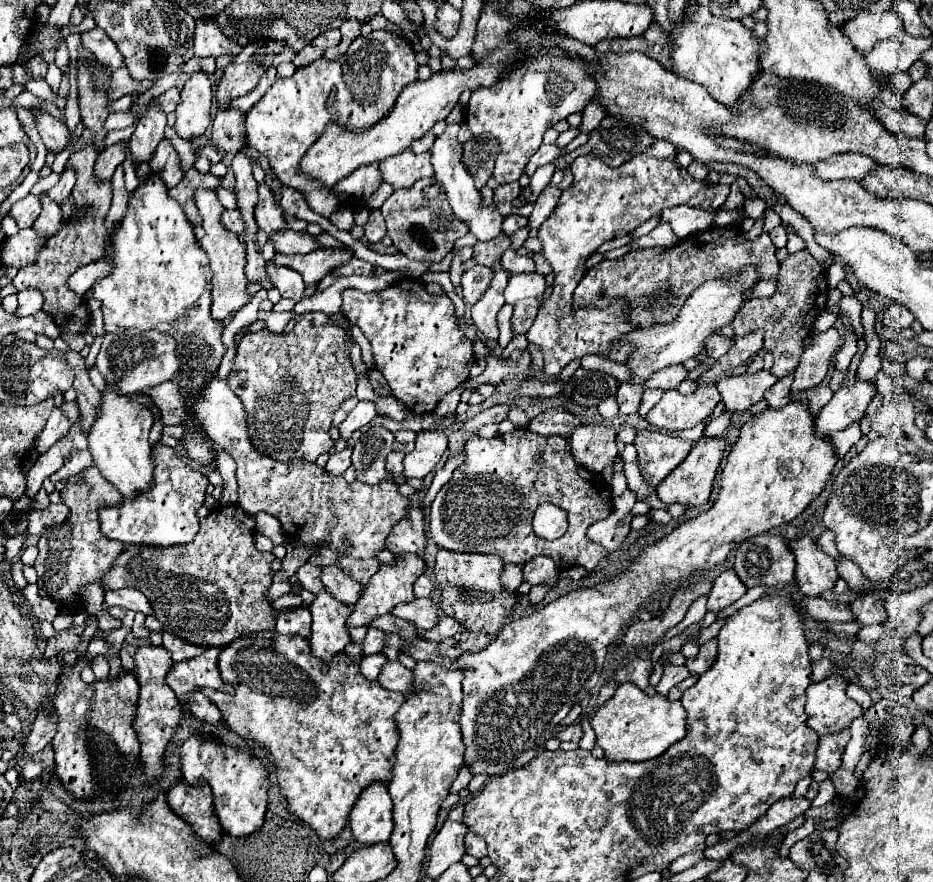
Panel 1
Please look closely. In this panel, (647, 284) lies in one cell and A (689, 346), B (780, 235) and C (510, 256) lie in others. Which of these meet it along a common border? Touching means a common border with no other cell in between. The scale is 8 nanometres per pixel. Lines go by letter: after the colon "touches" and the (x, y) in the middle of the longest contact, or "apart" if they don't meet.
A: touches (697, 288)
B: touches (771, 240)
C: apart

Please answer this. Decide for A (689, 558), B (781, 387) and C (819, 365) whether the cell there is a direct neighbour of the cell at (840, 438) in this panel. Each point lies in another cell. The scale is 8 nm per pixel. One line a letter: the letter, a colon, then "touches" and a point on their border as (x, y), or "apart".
A: touches (834, 447)
B: apart
C: apart

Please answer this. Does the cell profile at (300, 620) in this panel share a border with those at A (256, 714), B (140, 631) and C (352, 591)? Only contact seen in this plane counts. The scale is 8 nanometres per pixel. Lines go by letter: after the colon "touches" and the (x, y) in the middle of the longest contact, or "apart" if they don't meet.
A: touches (293, 634)
B: apart
C: apart

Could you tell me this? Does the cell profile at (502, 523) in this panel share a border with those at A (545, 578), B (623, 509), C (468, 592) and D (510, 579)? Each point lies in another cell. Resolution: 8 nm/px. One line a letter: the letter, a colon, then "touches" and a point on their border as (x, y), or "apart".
A: touches (545, 556)
B: touches (596, 522)
C: touches (474, 552)
D: touches (512, 563)

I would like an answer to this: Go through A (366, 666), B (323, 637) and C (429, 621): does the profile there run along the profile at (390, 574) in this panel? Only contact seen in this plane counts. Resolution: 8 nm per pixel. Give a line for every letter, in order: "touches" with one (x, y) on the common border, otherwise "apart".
A: apart
B: touches (347, 617)
C: touches (403, 602)

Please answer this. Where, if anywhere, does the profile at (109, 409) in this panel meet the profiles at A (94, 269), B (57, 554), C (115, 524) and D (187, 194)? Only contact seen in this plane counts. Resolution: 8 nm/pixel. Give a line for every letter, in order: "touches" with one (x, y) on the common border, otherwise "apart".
A: apart
B: touches (109, 482)
C: touches (152, 477)
D: apart

